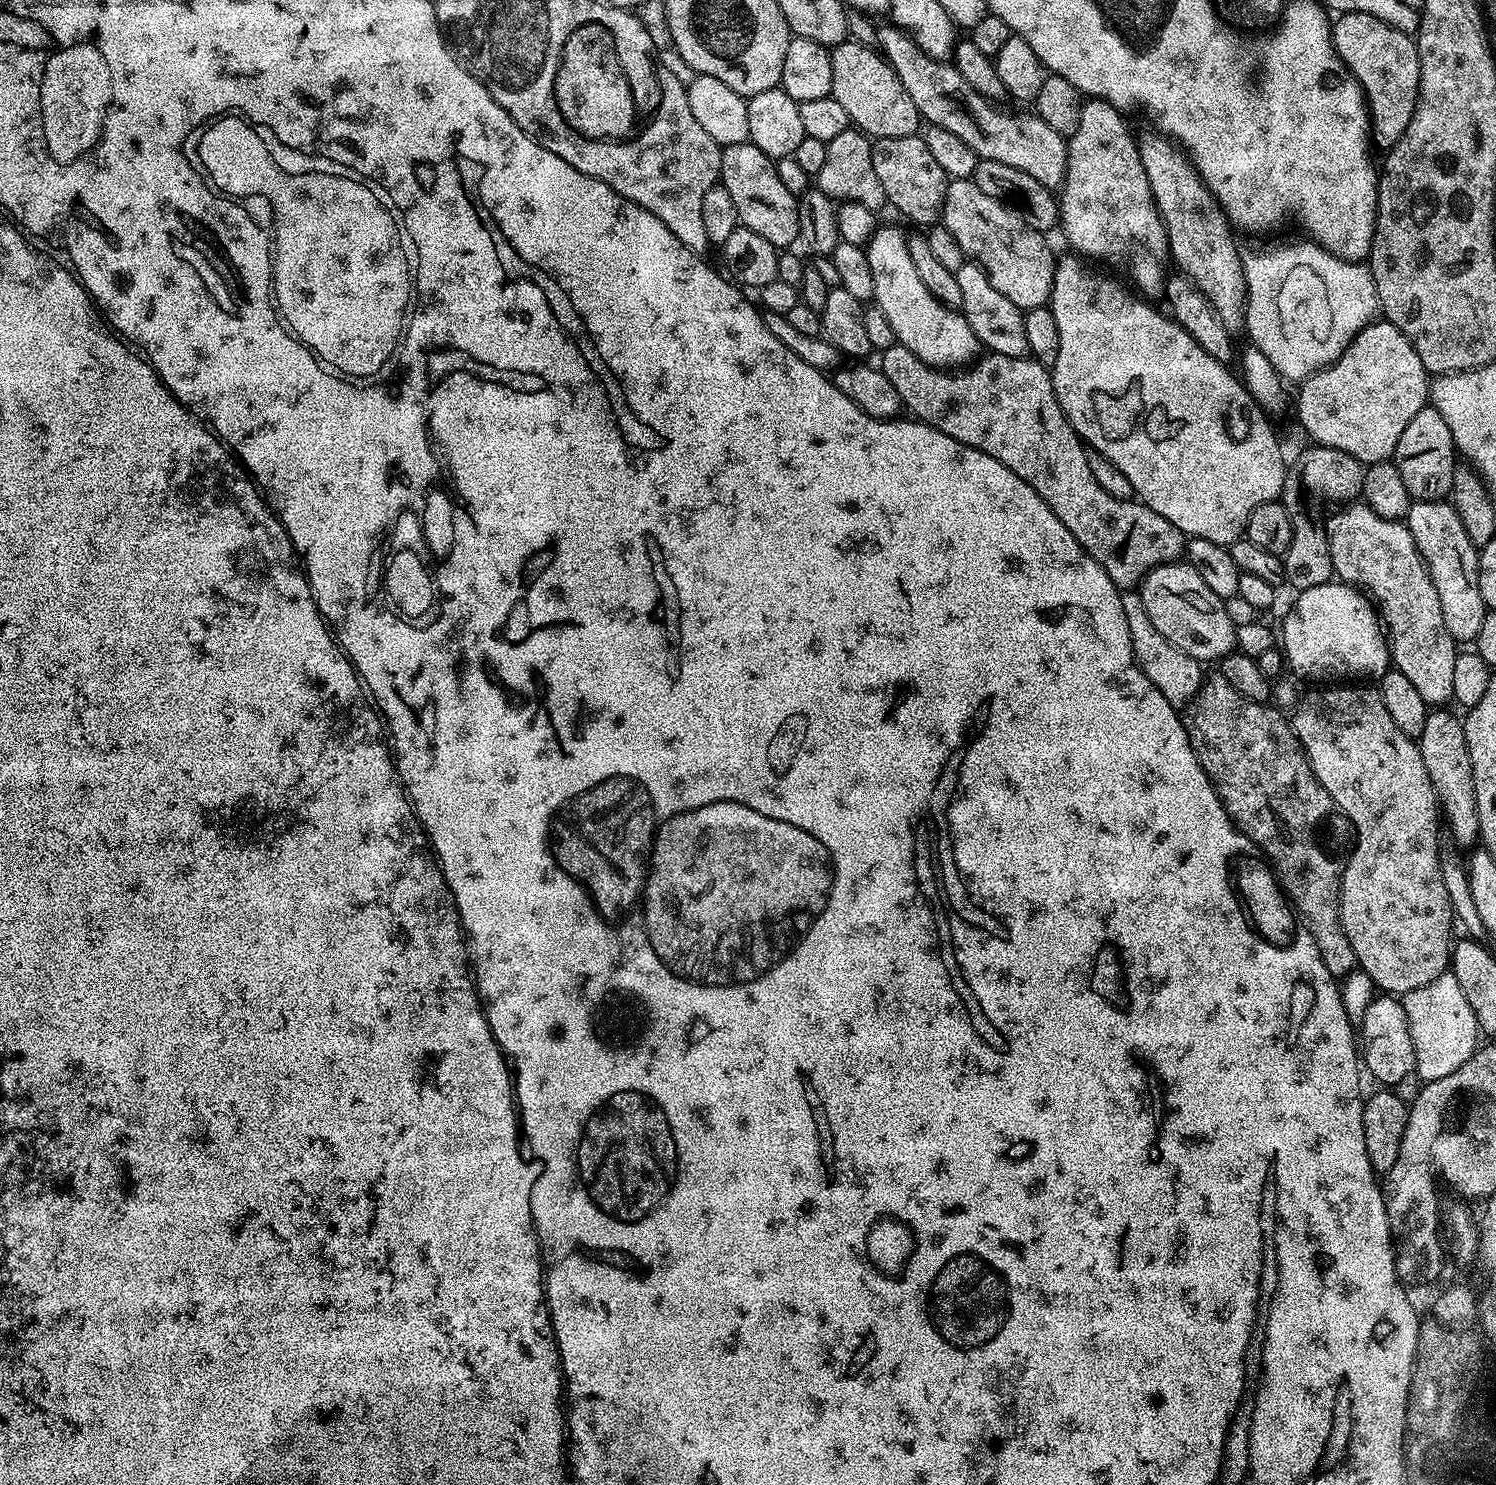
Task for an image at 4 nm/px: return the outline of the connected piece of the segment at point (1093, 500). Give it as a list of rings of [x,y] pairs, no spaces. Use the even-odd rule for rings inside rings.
[[[897,343],[894,346],[890,346],[890,350],[879,353],[878,359],[880,359],[878,361],[880,372],[886,374],[886,378],[890,378],[890,383],[894,385],[894,390],[898,390],[898,398],[901,405],[907,411],[909,408],[912,411],[909,413],[915,419],[919,420],[921,424],[929,424],[931,428],[942,430],[942,434],[950,434],[950,438],[954,438],[960,444],[970,446],[974,450],[982,450],[982,454],[990,454],[990,458],[998,458],[998,462],[1002,462],[1002,466],[1006,466],[1006,470],[1018,474],[1018,478],[1022,478],[1022,482],[1026,482],[1026,486],[1033,488],[1042,498],[1042,502],[1046,502],[1046,506],[1050,506],[1050,510],[1054,510],[1058,522],[1062,522],[1062,526],[1066,526],[1066,530],[1070,530],[1070,534],[1074,534],[1077,542],[1084,547],[1084,551],[1089,552],[1098,561],[1102,566],[1102,570],[1106,570],[1106,574],[1116,583],[1117,588],[1121,590],[1135,589],[1143,581],[1144,577],[1148,573],[1153,572],[1155,568],[1163,564],[1171,564],[1179,561],[1185,555],[1186,537],[1184,533],[1178,530],[1178,526],[1166,522],[1166,518],[1162,518],[1162,514],[1154,514],[1154,510],[1150,510],[1150,506],[1140,503],[1139,500],[1135,498],[1131,500],[1119,500],[1118,498],[1114,498],[1114,494],[1106,494],[1106,490],[1102,490],[1102,486],[1098,486],[1098,481],[1094,479],[1094,474],[1090,474],[1090,462],[1088,461],[1086,445],[1081,440],[1080,435],[1070,426],[1070,422],[1066,418],[1066,414],[1054,394],[1052,373],[1045,365],[1040,364],[1037,360],[1023,356],[988,354],[983,358],[977,359],[967,370],[960,370],[955,374],[949,374],[947,371],[939,368],[932,368],[926,362],[922,362],[922,358],[918,358],[910,350],[906,350],[906,346]]]

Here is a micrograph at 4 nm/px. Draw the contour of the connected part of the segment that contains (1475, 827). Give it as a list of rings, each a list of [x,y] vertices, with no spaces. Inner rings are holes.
[[[1448,710],[1429,711],[1426,718],[1426,730],[1418,738],[1422,762],[1426,765],[1426,774],[1430,774],[1430,782],[1434,786],[1438,797],[1438,807],[1442,813],[1446,832],[1453,836],[1462,847],[1471,849],[1472,843],[1480,840],[1480,823],[1478,822],[1478,806],[1476,805],[1476,791],[1474,790],[1474,774],[1470,766],[1470,750],[1466,746],[1466,734],[1464,733],[1464,721],[1458,715]]]

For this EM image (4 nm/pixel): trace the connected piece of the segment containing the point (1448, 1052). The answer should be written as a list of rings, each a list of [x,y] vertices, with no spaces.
[[[1451,970],[1438,974],[1434,982],[1426,982],[1418,990],[1403,993],[1402,1003],[1414,1042],[1415,1075],[1421,1076],[1421,1081],[1446,1078],[1472,1057],[1478,1047],[1474,1010],[1470,1010],[1470,1002],[1466,1002],[1466,994],[1462,994],[1462,986],[1458,986],[1458,978]]]

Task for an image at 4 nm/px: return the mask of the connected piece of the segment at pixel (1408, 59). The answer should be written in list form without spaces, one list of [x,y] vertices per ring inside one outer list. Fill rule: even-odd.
[[[1342,12],[1332,20],[1332,41],[1342,62],[1362,86],[1375,147],[1391,148],[1410,124],[1418,98],[1420,59],[1415,39],[1370,14]]]

